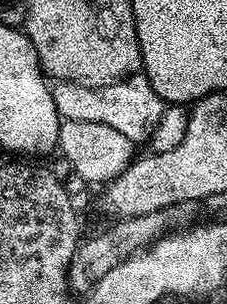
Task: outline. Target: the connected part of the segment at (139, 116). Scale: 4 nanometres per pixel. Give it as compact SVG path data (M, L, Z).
M144 73L131 74L123 82L106 84L105 86L83 86L73 82L59 80L51 83L54 104L58 108L61 119L86 120L90 124L107 124L126 136L133 144L147 143L162 120L162 112L166 105L164 99L154 92L150 80Z

